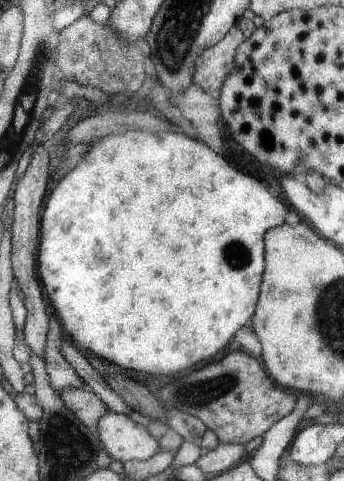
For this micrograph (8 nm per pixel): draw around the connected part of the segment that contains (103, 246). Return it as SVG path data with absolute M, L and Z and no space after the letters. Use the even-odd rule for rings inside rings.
M116 131L114 134L100 136L77 166L70 170L49 194L41 217L37 275L48 304L64 328L64 336L79 350L91 350L101 360L113 362L113 368L133 368L137 372L155 376L177 374L189 368L197 368L199 362L205 362L217 352L221 352L231 342L235 332L253 316L264 276L264 234L267 230L285 223L285 214L287 208L283 206L283 202L271 196L259 184L259 180L229 166L225 158L221 158L203 141L187 136L184 132Z

